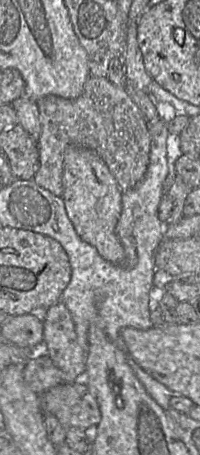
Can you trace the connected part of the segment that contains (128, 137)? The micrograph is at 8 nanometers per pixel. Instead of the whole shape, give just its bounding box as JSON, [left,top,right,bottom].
[33,76,150,196]

